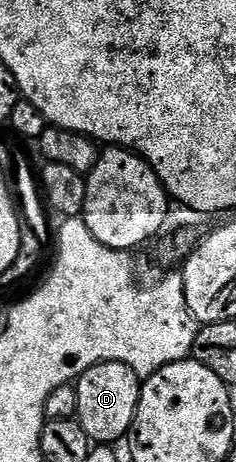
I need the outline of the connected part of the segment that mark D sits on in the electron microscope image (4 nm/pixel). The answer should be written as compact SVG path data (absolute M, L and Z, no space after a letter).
M97 362L92 369L84 372L76 379L78 386L78 416L76 422L87 434L91 443L114 444L117 438L125 439L131 433L134 416L138 411L138 395L140 393L140 379L138 375L119 362Z

